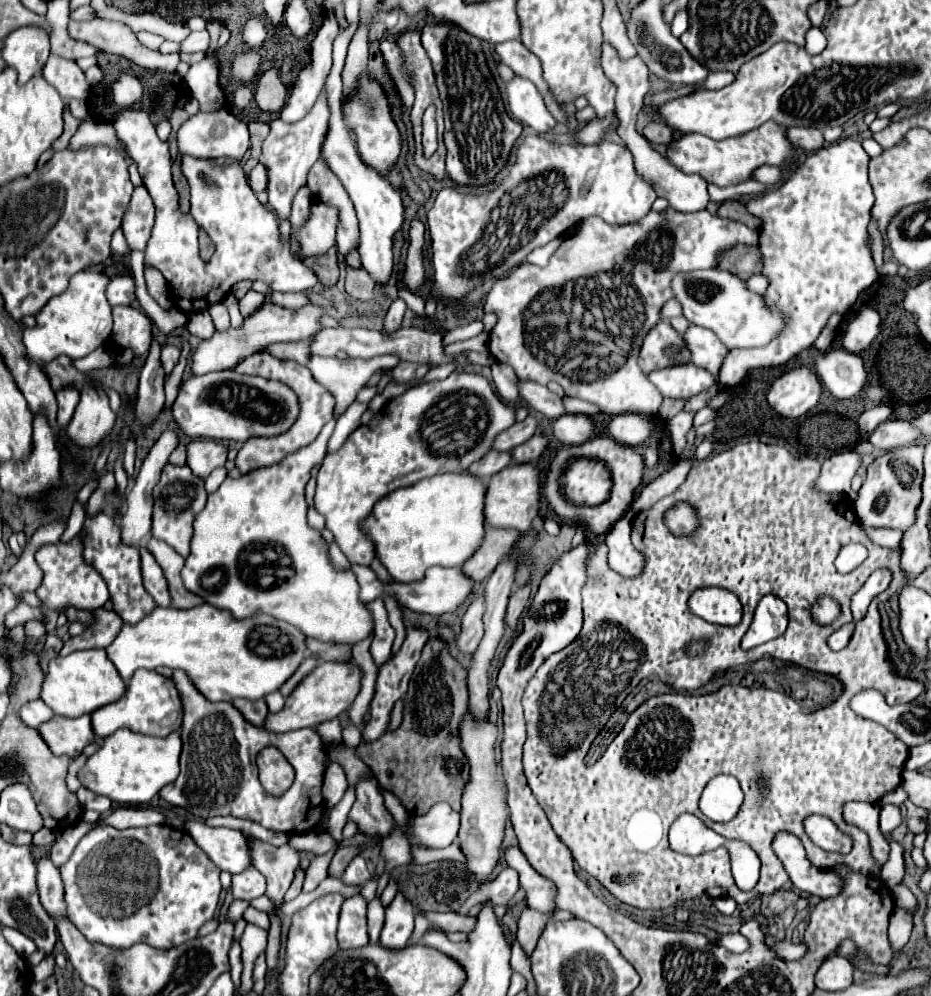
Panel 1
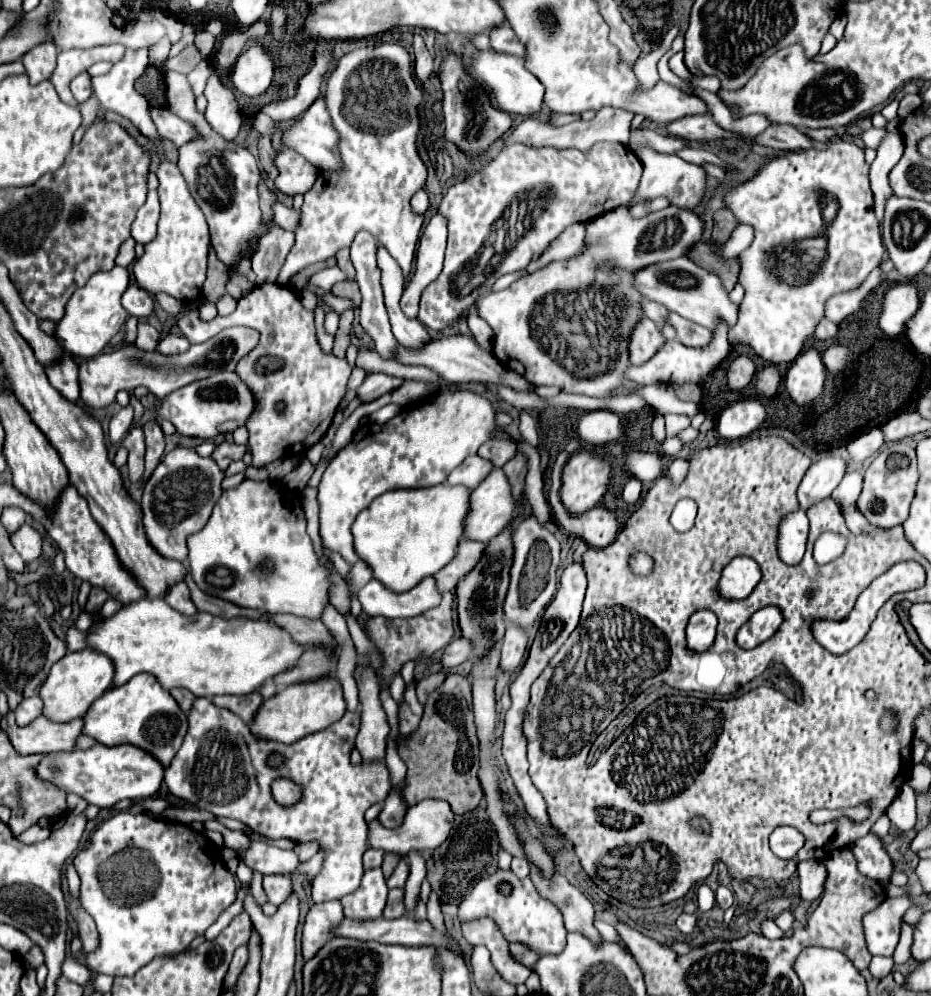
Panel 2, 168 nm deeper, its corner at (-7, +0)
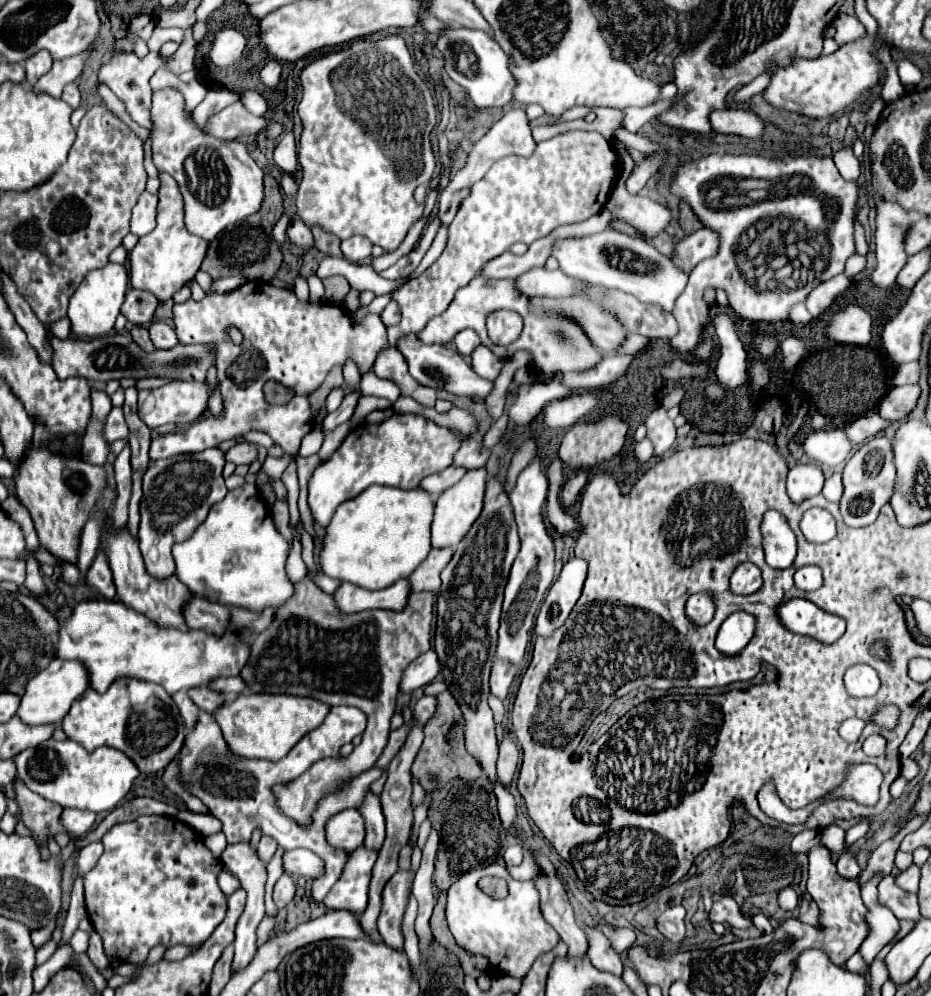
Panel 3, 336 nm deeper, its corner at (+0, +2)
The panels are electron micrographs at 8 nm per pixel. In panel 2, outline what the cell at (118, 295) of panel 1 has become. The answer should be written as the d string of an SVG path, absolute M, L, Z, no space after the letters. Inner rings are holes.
M131 284L123 296L121 296L121 304L123 308L127 310L129 316L135 316L135 318L145 318L153 312L153 296L139 288L137 284Z

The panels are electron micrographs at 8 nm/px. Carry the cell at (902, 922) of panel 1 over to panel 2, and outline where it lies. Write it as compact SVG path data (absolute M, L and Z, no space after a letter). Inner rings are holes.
M873 956L873 960L871 960L871 966L869 966L869 972L873 974L873 976L877 976L877 978L883 978L883 976L887 976L889 972L893 972L893 960L891 960L891 956L889 958L885 958L885 956Z

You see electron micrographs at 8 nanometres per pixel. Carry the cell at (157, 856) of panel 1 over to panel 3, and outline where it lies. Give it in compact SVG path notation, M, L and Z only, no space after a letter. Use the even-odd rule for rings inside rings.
M138 816L132 822L112 826L104 838L104 854L94 870L84 876L86 910L94 930L104 940L110 960L138 964L154 946L200 946L226 916L226 896L218 886L220 860L204 846L204 836L192 826L170 816Z

